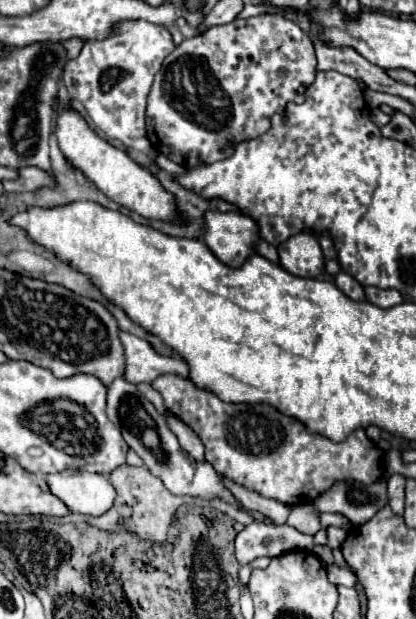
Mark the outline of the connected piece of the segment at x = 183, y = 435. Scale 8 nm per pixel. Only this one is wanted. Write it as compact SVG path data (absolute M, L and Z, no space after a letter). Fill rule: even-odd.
M172 412L164 414L168 428L174 432L174 436L178 438L182 450L186 450L194 460L204 462L204 444L202 440L196 436L196 432L192 432L192 428L188 428L188 424L184 424L178 416L174 416Z

